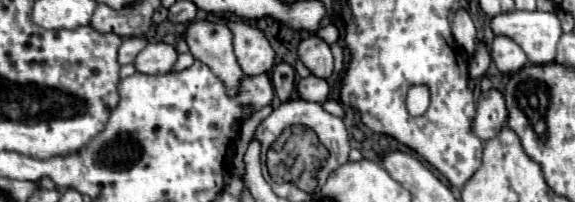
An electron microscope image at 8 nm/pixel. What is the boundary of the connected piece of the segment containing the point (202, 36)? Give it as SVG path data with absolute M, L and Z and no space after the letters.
M194 21L188 25L184 37L194 59L206 63L212 73L222 79L228 93L236 93L244 73L232 49L232 31L226 25Z

